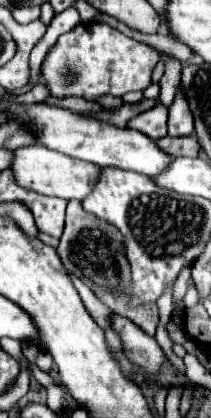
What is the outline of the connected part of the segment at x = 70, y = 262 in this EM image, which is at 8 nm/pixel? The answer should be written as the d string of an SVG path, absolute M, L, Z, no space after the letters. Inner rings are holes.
M69 200L67 204L67 220L63 236L59 238L57 254L65 266L65 270L81 278L99 300L103 300L115 314L125 316L133 320L137 326L141 326L149 336L155 336L155 328L159 322L157 306L155 304L143 304L139 308L127 308L127 302L131 300L131 278L129 278L129 264L127 258L121 252L123 238L115 226L111 226L105 220L95 218L95 214L89 214L83 210L79 200Z

